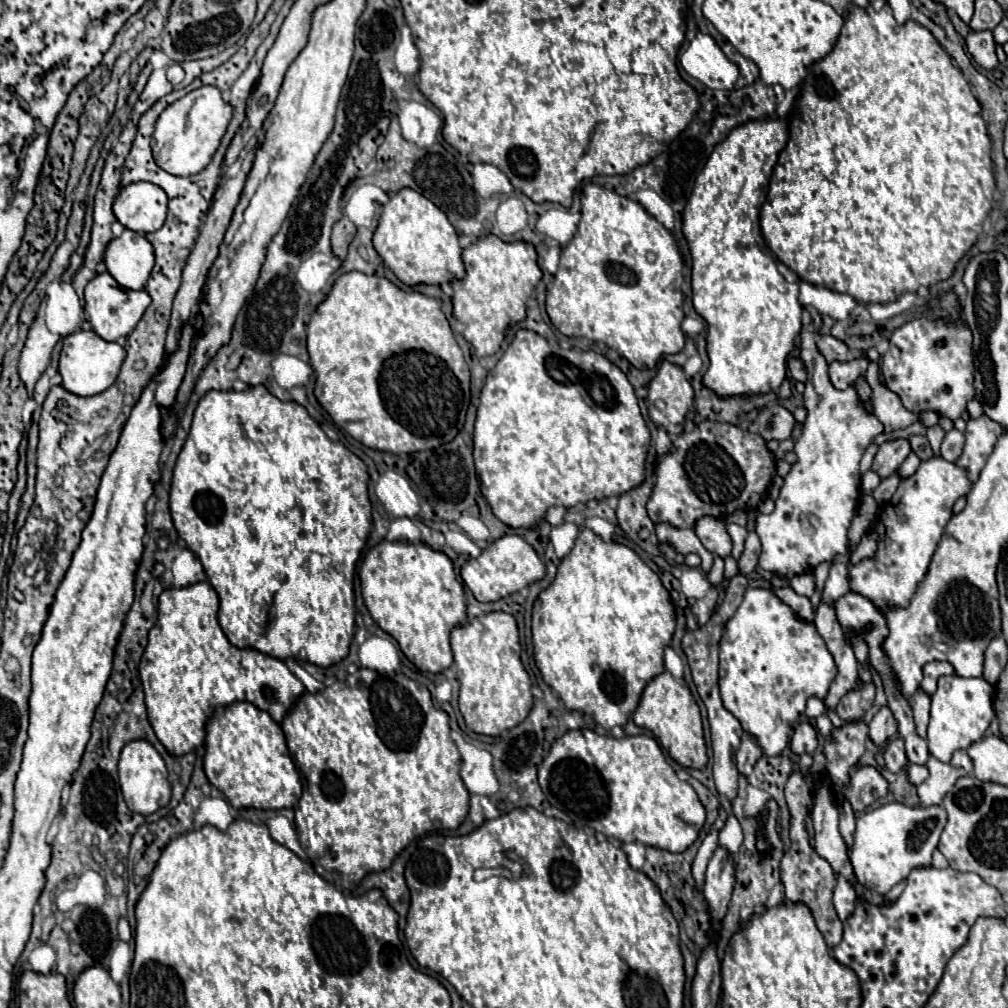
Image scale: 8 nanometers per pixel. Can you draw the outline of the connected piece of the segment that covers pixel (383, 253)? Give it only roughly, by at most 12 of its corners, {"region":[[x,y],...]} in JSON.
{"region":[[401,188],[373,246],[407,286],[465,276],[459,238],[431,200]]}

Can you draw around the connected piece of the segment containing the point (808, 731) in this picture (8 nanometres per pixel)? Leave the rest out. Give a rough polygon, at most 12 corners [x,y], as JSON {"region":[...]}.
{"region":[[801,722],[791,738],[795,754],[811,754],[817,748],[817,732]]}

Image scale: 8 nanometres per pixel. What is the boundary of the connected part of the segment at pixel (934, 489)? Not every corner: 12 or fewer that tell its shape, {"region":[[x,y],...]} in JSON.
{"region":[[923,460],[877,518],[877,550],[849,588],[907,608],[971,490],[963,468]]}

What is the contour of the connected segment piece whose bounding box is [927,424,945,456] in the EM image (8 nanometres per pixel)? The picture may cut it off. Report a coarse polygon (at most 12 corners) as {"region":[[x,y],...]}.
{"region":[[931,426],[927,430],[927,438],[935,456],[939,454],[939,446],[943,442],[943,428]]}

